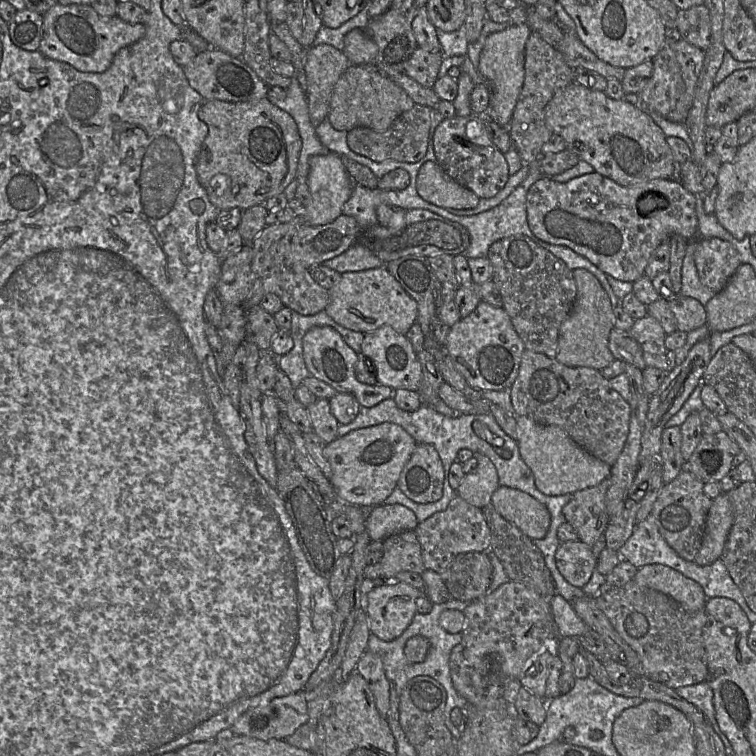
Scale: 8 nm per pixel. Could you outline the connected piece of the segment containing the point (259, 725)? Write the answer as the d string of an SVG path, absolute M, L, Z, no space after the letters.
M302 690L249 709L233 723L230 733L260 740L284 740L307 722L307 702Z

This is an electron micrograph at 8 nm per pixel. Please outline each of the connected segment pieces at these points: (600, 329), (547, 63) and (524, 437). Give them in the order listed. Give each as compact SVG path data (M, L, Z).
M582 268L572 272L577 295L570 315L560 326L555 360L569 367L590 367L600 371L615 359L608 348L609 334L615 321L613 307L606 291L592 273Z
M531 31L525 45L525 77L507 131L523 163L530 163L542 155L542 146L550 138L545 120L545 106L554 94L572 82L572 69L562 54L547 43L538 33Z
M517 416L516 442L523 461L533 473L535 486L543 494L559 496L597 486L610 476L611 467L574 442L556 425L544 425Z

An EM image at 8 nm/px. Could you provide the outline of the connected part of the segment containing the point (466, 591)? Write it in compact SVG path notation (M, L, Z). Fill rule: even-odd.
M466 552L439 575L452 598L471 603L489 592L493 568L487 552Z

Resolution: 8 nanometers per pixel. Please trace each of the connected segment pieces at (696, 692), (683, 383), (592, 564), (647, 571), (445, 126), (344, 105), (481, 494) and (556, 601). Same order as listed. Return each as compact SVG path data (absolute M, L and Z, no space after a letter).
M702 682L694 685L683 686L675 690L680 697L692 703L704 714L715 732L721 738L726 754L732 754L734 752L733 747L727 736L721 731L716 719L714 693L709 684L707 682Z
M709 336L696 343L682 364L676 365L665 376L659 389L649 397L647 419L641 437L639 465L644 458L658 458L661 449L661 435L667 421L676 414L694 389L702 383L702 376L711 360Z
M580 540L560 543L555 559L557 569L563 578L581 589L590 580L598 562L593 554L592 546Z
M649 564L639 568L633 580L641 586L668 595L688 613L704 609L708 600L699 583L662 564Z
M470 114L443 120L434 132L433 145L439 166L481 199L495 196L509 179L508 163L504 154L491 141L483 116Z
M375 65L349 66L338 80L331 99L328 119L337 131L354 128L370 128L386 131L403 112L410 110L415 102Z
M475 453L478 465L473 473L465 474L456 495L467 503L483 509L491 504L492 495L500 486L497 470L492 461L481 453Z
M555 594L549 601L553 621L555 624L555 634L560 637L579 638L584 635L589 627L579 618L572 603L564 599L561 595Z

